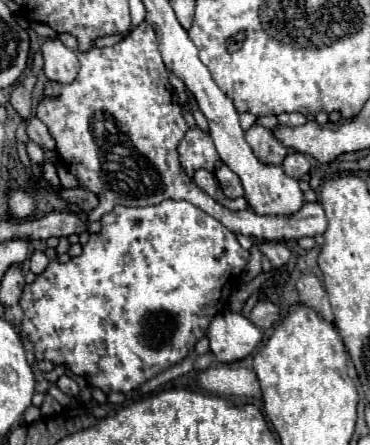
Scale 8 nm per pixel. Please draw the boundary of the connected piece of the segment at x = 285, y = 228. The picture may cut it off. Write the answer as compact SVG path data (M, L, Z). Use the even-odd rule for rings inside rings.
M141 22L119 44L109 48L91 48L87 52L79 50L77 38L71 34L59 34L57 38L77 54L81 70L71 84L47 82L45 98L37 106L37 118L49 126L49 132L57 142L57 152L65 162L67 170L79 178L83 188L91 190L99 198L99 206L87 214L87 222L99 220L103 214L111 212L119 204L153 206L153 204L159 204L161 200L173 198L173 200L187 200L193 206L201 208L205 214L217 218L229 230L243 236L255 236L259 240L297 240L303 236L319 236L327 230L325 210L321 208L319 202L303 204L303 208L289 218L257 216L251 210L243 210L243 212L227 210L225 206L217 204L195 182L191 182L191 178L181 168L179 154L177 154L177 144L187 132L187 122L183 118L183 108L179 106L179 102L175 102L173 92L167 88L171 86L169 72L161 60L161 52L157 48L157 38L151 24Z

